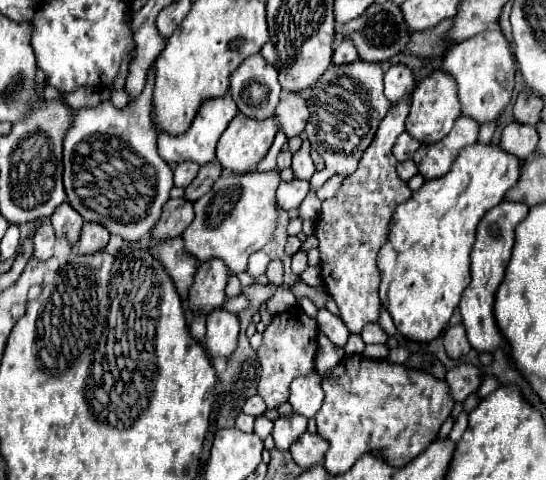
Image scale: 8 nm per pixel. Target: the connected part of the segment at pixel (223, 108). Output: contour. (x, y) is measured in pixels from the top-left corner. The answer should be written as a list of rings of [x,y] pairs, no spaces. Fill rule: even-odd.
[[[230,93],[224,95],[224,97],[218,97],[218,99],[208,99],[208,101],[200,107],[200,111],[198,111],[198,115],[196,115],[192,127],[188,129],[188,133],[184,133],[184,135],[180,135],[180,137],[172,137],[172,135],[166,135],[166,133],[162,131],[162,133],[158,135],[158,151],[160,151],[160,157],[162,157],[164,161],[168,161],[168,163],[172,163],[172,161],[174,161],[174,163],[194,161],[194,163],[198,163],[198,165],[204,165],[204,163],[214,161],[214,159],[216,159],[216,143],[218,143],[222,131],[224,131],[224,129],[228,127],[228,123],[234,119],[236,113],[238,113],[238,107],[236,107],[234,99],[230,97]]]

